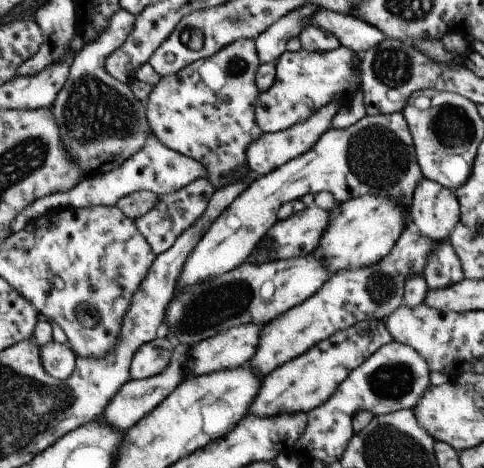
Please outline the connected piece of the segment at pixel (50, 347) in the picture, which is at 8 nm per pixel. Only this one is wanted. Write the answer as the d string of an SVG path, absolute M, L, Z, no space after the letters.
M54 341L38 346L39 359L42 368L56 380L64 382L70 376L75 365L75 354L66 346L65 343Z

